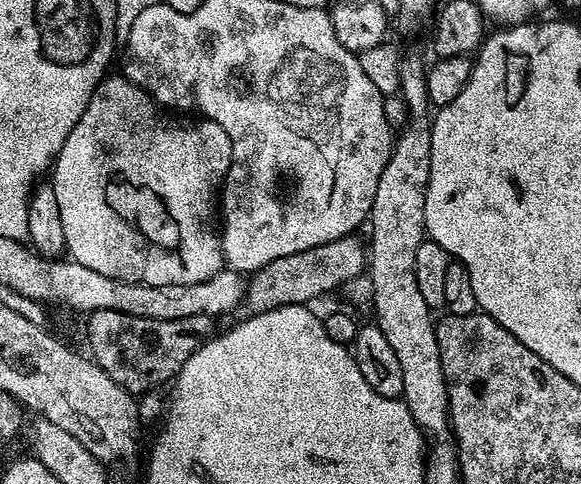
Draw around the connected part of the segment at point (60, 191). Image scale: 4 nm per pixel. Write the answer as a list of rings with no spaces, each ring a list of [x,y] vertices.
[[[107,75],[102,83],[96,86],[88,106],[84,106],[84,114],[80,114],[80,122],[72,126],[68,142],[64,142],[60,154],[55,158],[52,165],[52,183],[56,194],[56,206],[60,206],[60,222],[64,226],[66,252],[74,263],[88,266],[88,270],[96,270],[96,274],[104,274],[113,280],[127,280],[152,286],[184,286],[192,282],[204,282],[217,272],[223,271],[222,241],[216,227],[216,201],[232,162],[232,142],[226,131],[211,120],[198,118],[195,119],[195,124],[169,124],[161,114],[163,115],[159,105],[155,104],[151,96],[140,86],[126,79],[125,75]]]

